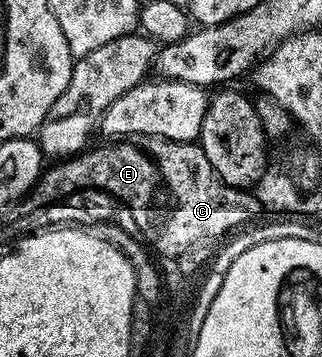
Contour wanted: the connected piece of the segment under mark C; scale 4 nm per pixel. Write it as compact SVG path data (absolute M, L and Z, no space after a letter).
M146 136L143 137L142 147L156 161L161 179L172 184L179 199L179 211L175 219L172 219L168 231L159 237L154 246L155 251L161 252L161 257L180 258L184 251L195 249L203 240L212 240L215 236L227 237L233 230L251 225L259 217L262 211L259 198L251 191L224 183L214 166L210 166L210 158L206 158L199 143Z

